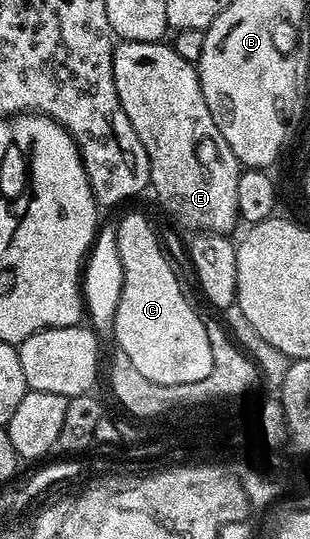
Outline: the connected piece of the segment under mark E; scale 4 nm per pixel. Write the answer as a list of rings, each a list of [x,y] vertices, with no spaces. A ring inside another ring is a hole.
[[[121,40],[113,48],[113,75],[115,92],[119,92],[119,104],[123,104],[123,112],[127,112],[127,120],[131,120],[135,136],[139,136],[147,152],[151,190],[157,193],[158,200],[183,225],[194,226],[197,232],[225,234],[233,225],[238,225],[239,176],[243,167],[235,152],[231,152],[227,140],[223,140],[219,128],[215,128],[215,120],[211,120],[207,100],[203,100],[198,67],[183,60],[183,56],[179,56],[179,52],[175,52],[172,45],[164,41]]]

